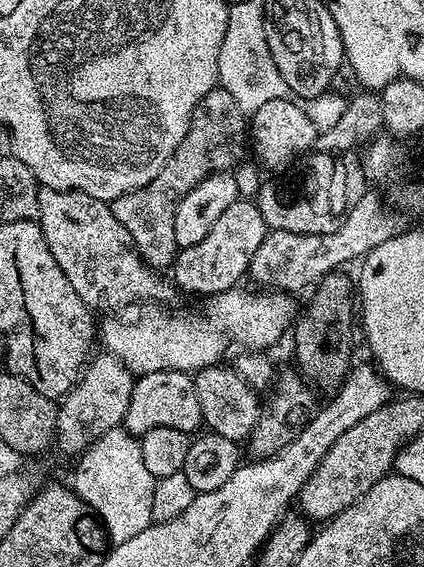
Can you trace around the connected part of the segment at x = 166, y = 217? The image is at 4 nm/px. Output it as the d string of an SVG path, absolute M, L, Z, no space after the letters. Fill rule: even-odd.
M220 86L212 88L208 94L199 102L199 106L193 111L193 122L190 124L183 142L175 146L171 158L159 170L159 174L147 186L136 188L130 192L125 192L119 198L111 202L111 207L115 218L127 226L127 234L131 234L133 247L137 253L145 259L146 264L154 270L169 270L173 266L173 257L177 255L179 249L175 242L175 210L179 202L203 178L207 178L216 172L230 171L242 159L241 151L247 148L247 116L235 106L235 98L227 94L227 90Z

